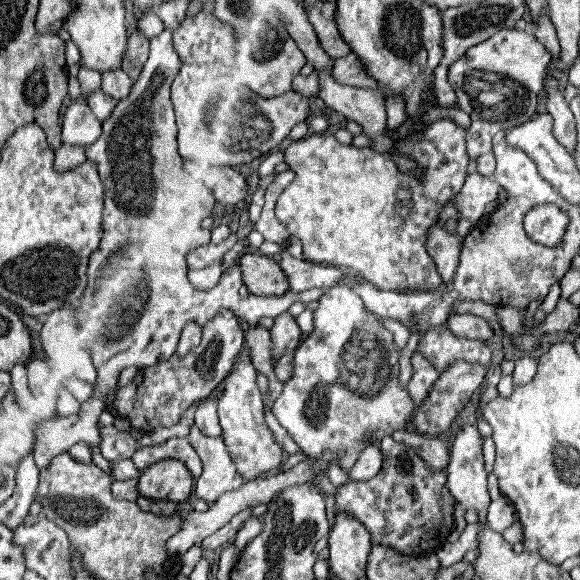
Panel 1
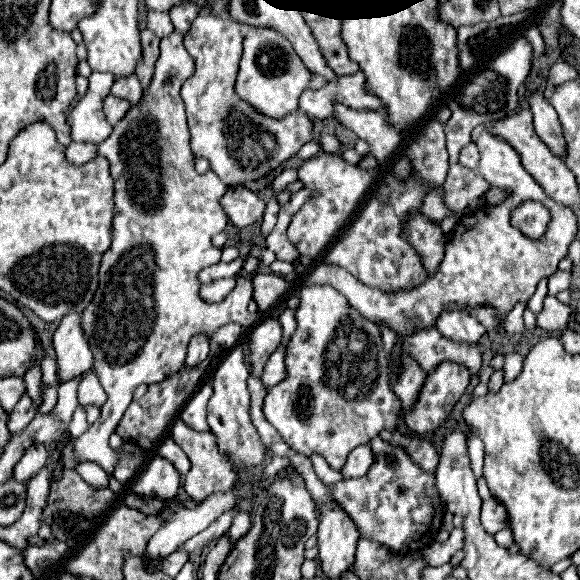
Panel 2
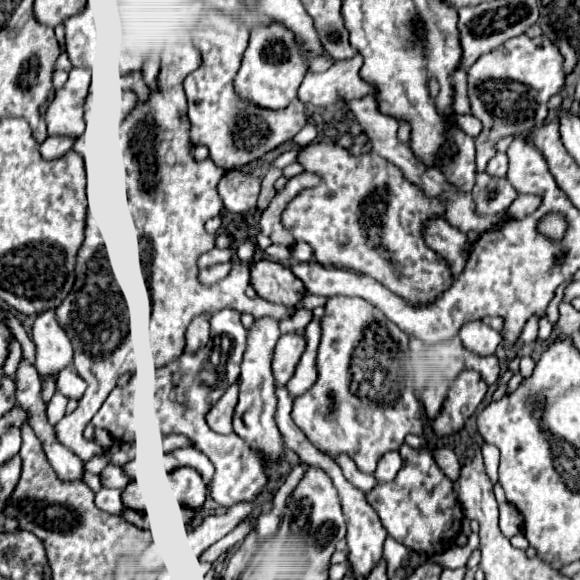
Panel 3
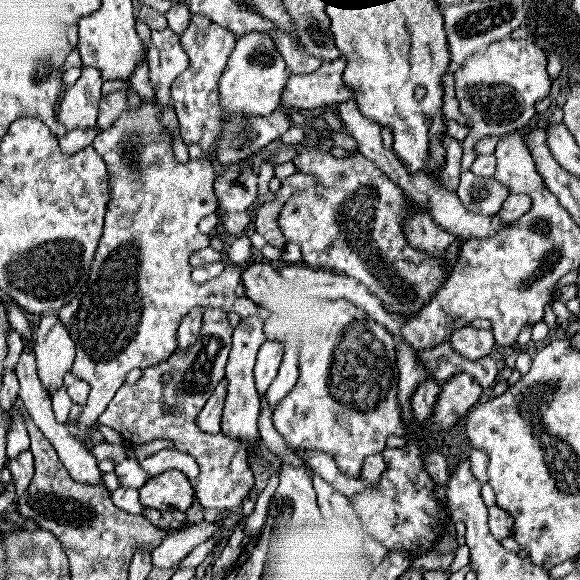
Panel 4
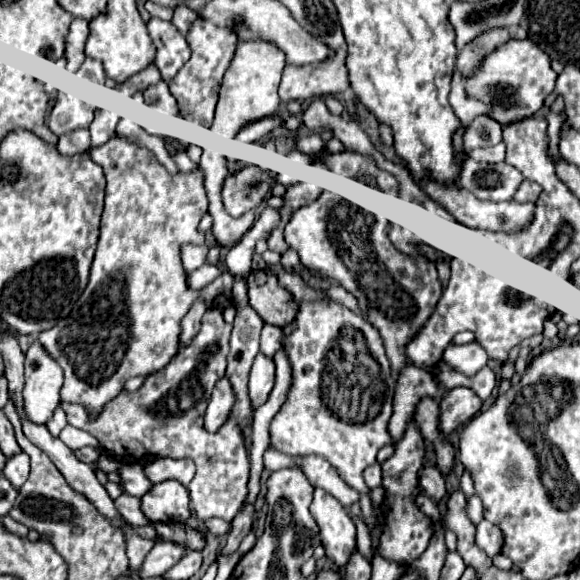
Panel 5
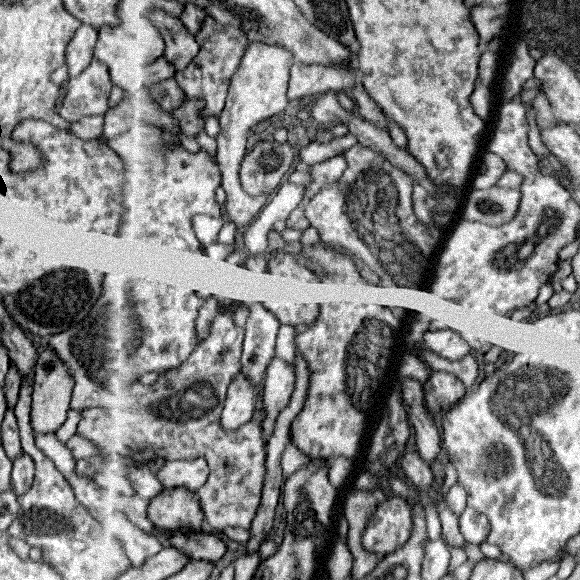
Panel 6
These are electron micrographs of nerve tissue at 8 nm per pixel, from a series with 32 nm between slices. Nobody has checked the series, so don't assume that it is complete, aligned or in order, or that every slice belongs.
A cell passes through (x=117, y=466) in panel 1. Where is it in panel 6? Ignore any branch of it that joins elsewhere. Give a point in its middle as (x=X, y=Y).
(x=145, y=481)

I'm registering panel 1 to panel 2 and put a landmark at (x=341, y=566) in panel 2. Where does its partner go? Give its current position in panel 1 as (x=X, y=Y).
(x=353, y=567)

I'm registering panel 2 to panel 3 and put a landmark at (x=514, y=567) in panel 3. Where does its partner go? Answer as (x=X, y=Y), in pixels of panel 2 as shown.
(x=499, y=563)

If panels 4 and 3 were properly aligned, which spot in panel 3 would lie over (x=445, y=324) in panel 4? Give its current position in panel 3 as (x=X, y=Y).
(x=456, y=322)

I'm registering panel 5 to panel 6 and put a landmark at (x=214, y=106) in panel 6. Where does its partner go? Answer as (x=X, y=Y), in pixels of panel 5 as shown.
(x=204, y=113)

